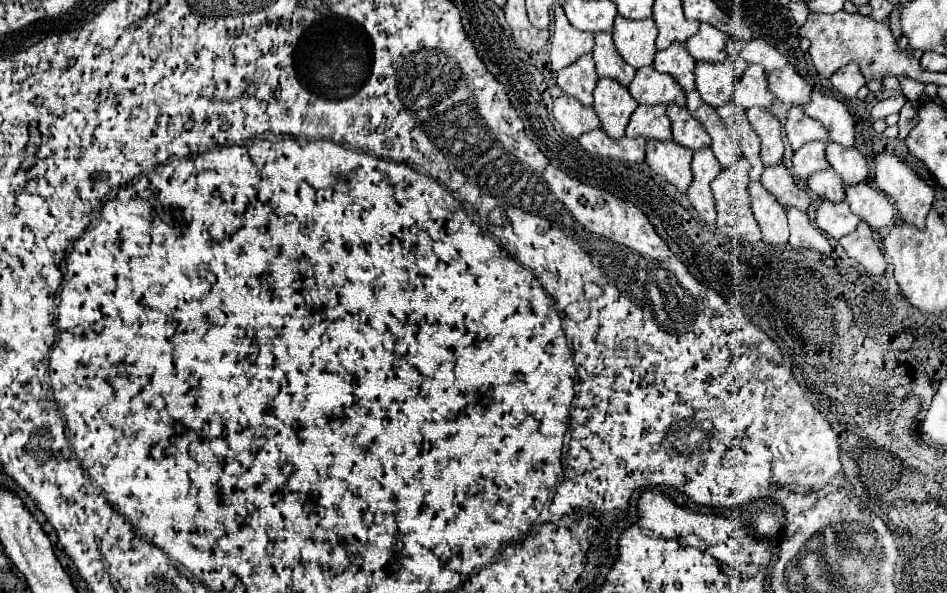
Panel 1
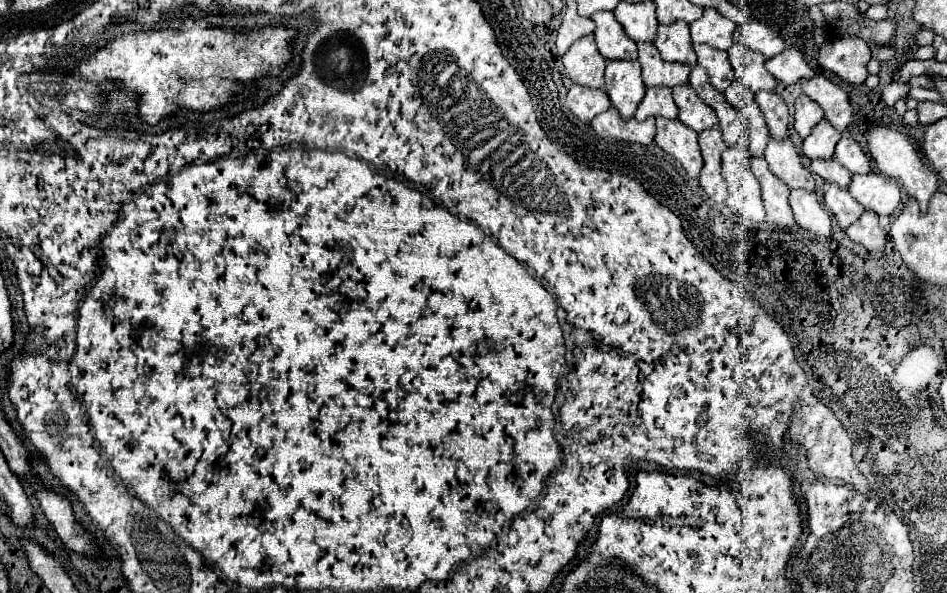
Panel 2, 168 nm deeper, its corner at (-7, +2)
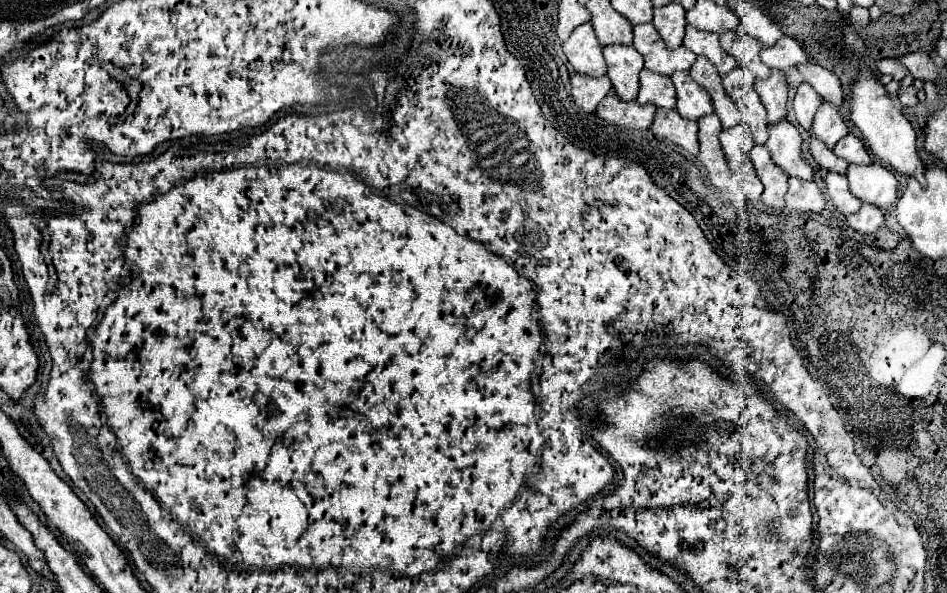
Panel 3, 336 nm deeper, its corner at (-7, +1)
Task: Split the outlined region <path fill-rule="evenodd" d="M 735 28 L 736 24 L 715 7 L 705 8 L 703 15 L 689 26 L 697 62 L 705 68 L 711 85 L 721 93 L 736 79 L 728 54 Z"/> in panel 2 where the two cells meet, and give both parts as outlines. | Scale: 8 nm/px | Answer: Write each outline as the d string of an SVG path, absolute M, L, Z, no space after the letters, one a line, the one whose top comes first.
M705 8L703 15L689 26L693 43L709 44L722 51L733 45L736 24L713 8Z
M694 43L693 50L697 55L698 64L705 68L711 85L719 92L724 92L733 79L736 79L733 65L730 65L728 51L701 43Z

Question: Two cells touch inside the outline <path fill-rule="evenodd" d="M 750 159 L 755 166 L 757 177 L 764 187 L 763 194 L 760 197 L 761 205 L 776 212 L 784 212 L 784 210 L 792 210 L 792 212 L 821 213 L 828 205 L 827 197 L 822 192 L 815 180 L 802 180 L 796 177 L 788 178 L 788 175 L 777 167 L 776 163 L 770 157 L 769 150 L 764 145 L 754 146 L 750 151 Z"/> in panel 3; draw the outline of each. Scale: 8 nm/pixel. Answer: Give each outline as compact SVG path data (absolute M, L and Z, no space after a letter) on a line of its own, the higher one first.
M764 145L754 146L750 151L750 159L764 187L760 197L761 205L776 212L784 212L787 209L784 197L788 191L788 175L773 163Z
M788 178L788 191L784 197L786 208L792 212L821 213L828 205L827 197L815 180Z

